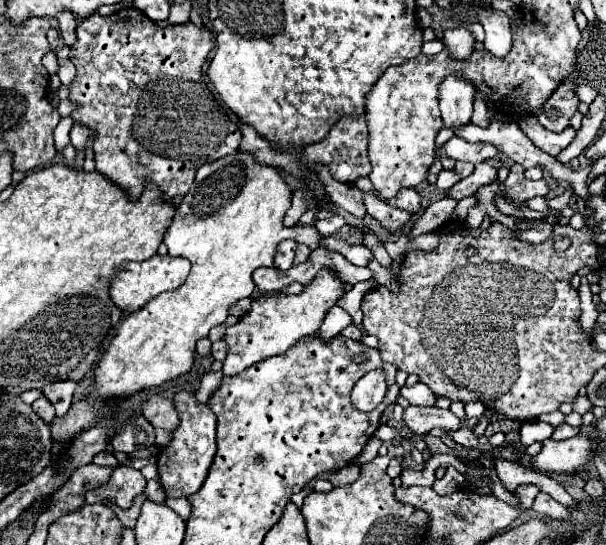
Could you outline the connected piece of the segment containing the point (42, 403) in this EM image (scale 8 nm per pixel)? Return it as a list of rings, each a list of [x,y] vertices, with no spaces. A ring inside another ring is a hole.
[[[38,398],[34,404],[32,404],[32,408],[36,410],[36,414],[48,424],[48,422],[52,422],[52,418],[56,416],[56,412],[54,412],[54,408],[52,408],[52,402],[48,402],[48,398]]]

